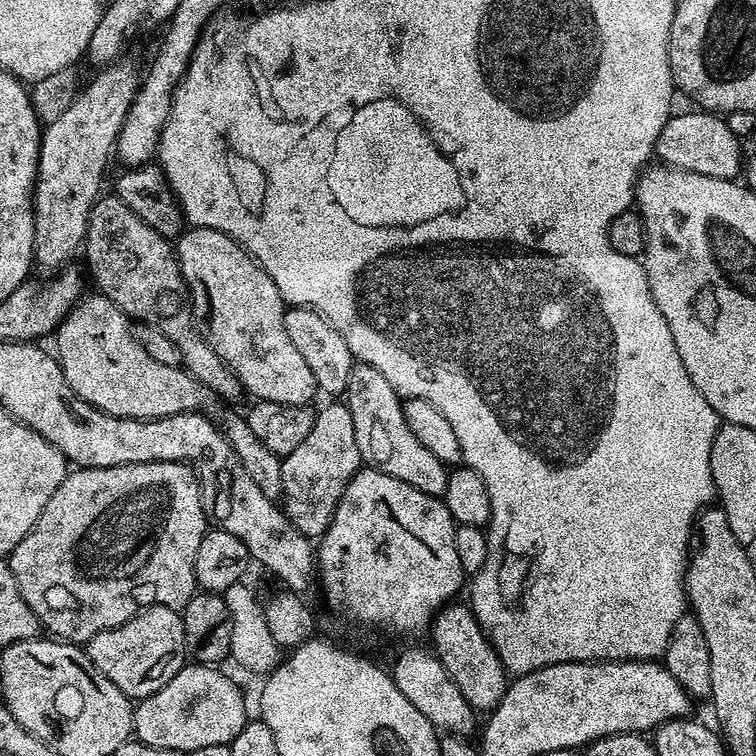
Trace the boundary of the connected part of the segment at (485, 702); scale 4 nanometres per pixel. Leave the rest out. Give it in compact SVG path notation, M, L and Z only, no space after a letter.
M449 602L437 612L430 629L430 648L442 666L446 666L446 674L454 678L454 686L462 690L462 698L466 698L466 702L470 702L477 713L488 714L498 706L498 702L502 702L502 694L506 694L510 676L498 658L492 641L476 621L471 607L467 603L460 603Z

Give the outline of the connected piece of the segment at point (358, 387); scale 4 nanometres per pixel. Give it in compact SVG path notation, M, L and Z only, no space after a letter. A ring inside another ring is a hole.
M353 363L346 403L354 418L354 438L358 438L360 459L367 467L377 468L382 474L390 474L390 478L398 478L402 482L410 482L414 490L422 490L427 496L443 497L448 481L449 469L418 438L414 438L414 430L404 417L404 405L400 393L378 374L374 366Z

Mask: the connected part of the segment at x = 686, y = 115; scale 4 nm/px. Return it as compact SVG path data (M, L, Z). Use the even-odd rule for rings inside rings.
M707 110L680 112L669 116L662 134L656 139L655 159L678 170L706 174L710 178L736 180L744 166L741 137L734 135L719 115ZM680 112L680 113L679 113Z

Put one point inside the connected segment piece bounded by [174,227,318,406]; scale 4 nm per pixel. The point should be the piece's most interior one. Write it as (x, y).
(237, 308)

